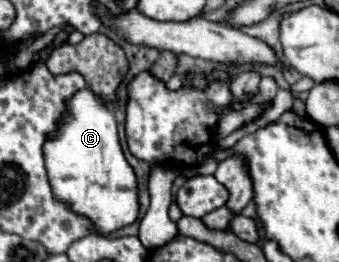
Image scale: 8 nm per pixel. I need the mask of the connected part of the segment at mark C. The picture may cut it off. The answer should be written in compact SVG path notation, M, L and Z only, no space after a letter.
M90 88L78 90L66 100L66 112L58 120L58 130L54 132L54 136L46 138L46 142L44 142L44 162L46 162L46 172L48 172L48 180L50 180L54 198L58 202L66 204L78 216L88 218L94 224L96 234L108 236L114 230L120 230L120 228L136 222L138 210L140 210L136 174L122 154L116 118L112 114L112 110Z

